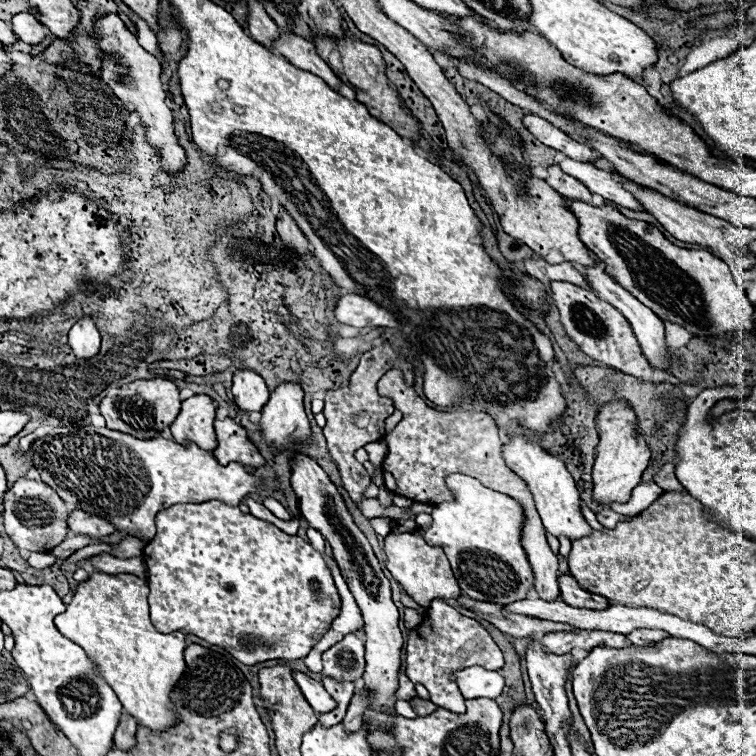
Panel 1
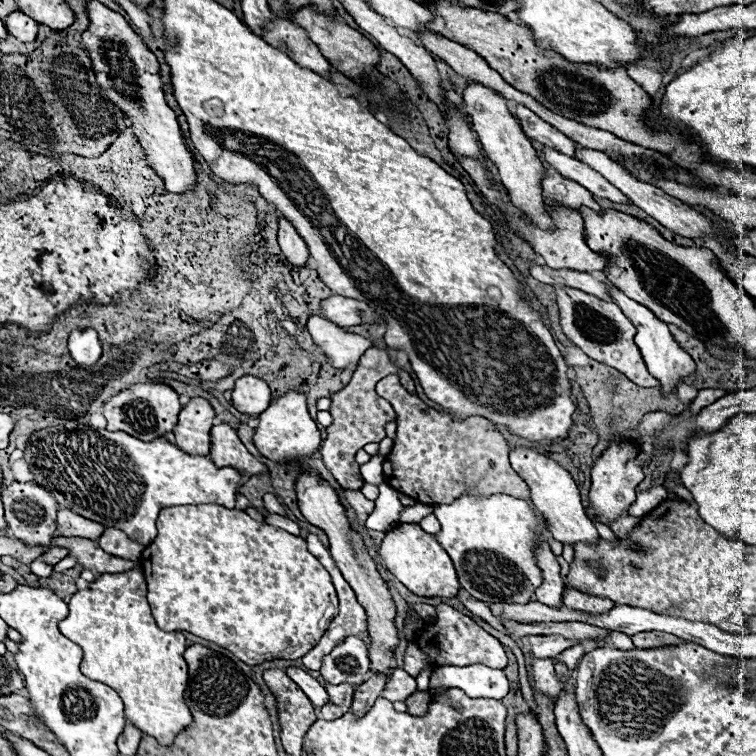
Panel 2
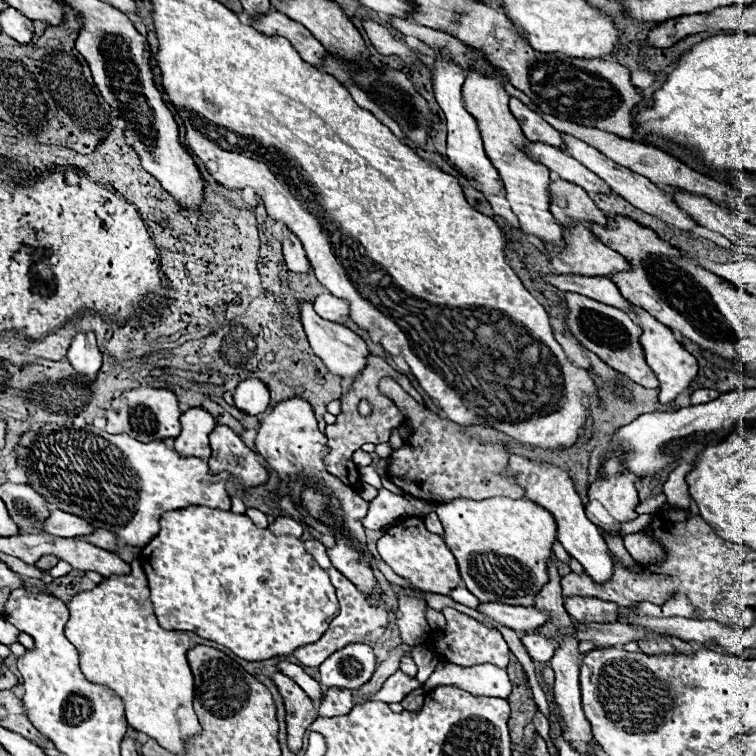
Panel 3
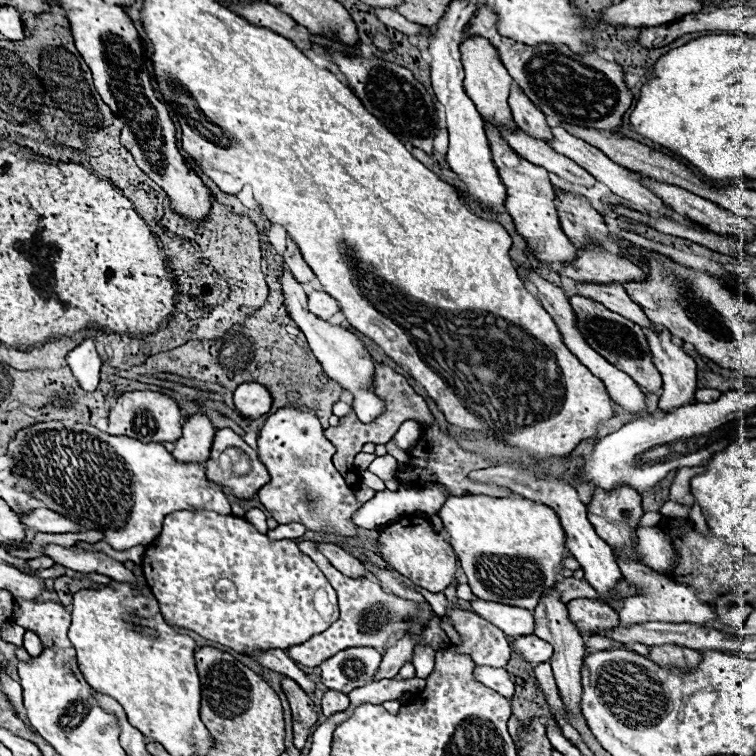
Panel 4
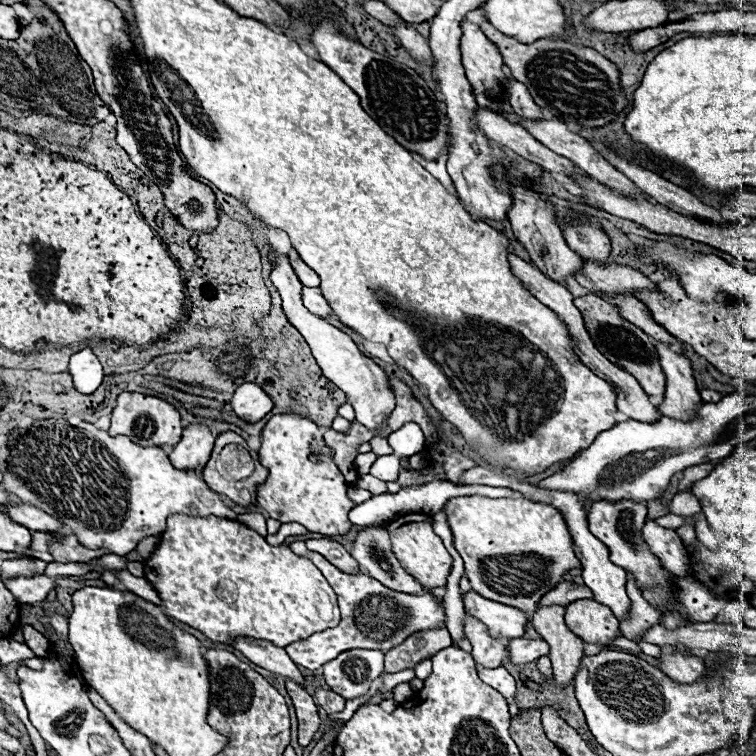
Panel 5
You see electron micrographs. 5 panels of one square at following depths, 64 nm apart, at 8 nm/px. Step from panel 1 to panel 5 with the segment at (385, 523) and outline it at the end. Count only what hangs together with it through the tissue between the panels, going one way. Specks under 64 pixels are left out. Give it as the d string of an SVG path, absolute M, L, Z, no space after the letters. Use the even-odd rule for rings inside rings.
M438 480L438 482L430 482L430 484L424 484L420 488L404 488L396 494L378 494L378 496L372 496L370 500L366 500L364 504L360 506L354 506L348 514L350 522L356 524L356 526L366 526L366 524L384 524L384 522L390 522L402 514L414 514L414 512L420 512L420 514L428 514L428 516L434 516L436 512L440 512L444 508L444 504L450 500L450 498L460 498L460 496L470 496L470 494L482 494L482 496L502 496L502 498L514 498L514 496L520 496L518 490L512 490L512 488L500 488L500 486L456 486L452 482L446 482L446 480Z

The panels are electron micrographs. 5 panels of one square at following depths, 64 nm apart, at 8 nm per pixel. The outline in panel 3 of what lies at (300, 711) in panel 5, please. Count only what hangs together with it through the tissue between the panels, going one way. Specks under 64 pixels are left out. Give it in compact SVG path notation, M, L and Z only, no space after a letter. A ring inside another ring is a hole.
M280 672L274 674L274 682L284 698L286 706L286 724L288 724L288 746L292 752L298 752L302 748L302 740L310 724L318 718L312 700L290 680L288 676L282 676Z

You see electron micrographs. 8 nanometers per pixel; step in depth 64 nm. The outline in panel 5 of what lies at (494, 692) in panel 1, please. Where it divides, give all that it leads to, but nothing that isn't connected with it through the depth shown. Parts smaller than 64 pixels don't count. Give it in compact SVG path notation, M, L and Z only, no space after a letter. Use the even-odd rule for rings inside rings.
M504 666L498 668L478 668L478 676L482 682L496 688L504 698L514 698L516 694L516 682L510 676L510 672Z

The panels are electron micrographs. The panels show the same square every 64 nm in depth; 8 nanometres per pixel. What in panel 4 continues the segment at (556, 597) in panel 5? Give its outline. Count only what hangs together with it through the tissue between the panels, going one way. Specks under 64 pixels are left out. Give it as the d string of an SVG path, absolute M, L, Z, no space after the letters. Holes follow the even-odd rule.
M564 578L562 584L556 584L556 594L564 604L568 604L574 598L598 598L594 588L590 588L586 580L576 580L576 578Z

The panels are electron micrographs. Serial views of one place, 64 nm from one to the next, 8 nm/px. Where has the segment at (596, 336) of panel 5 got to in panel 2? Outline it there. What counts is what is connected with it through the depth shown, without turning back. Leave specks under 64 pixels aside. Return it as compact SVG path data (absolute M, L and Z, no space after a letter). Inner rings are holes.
M556 288L556 294L558 294L558 306L560 306L560 324L564 328L564 334L576 346L580 346L590 358L620 370L638 386L644 386L644 388L658 386L658 380L648 374L646 364L640 356L640 350L634 344L636 326L624 316L624 312L614 302L604 302L596 296L590 296L574 288Z

